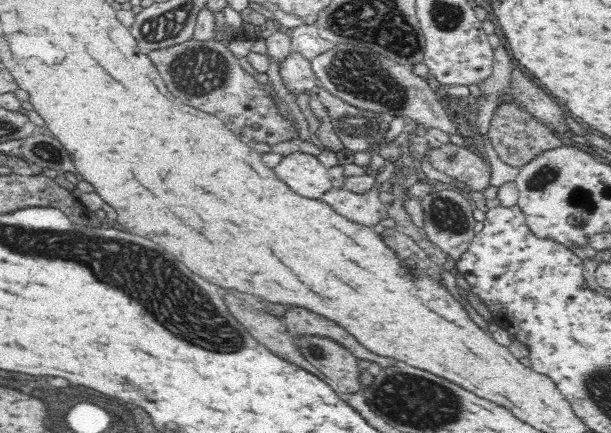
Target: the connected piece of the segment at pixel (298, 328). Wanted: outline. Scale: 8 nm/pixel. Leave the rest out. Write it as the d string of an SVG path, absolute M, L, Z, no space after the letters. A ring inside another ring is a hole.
M290 308L283 316L283 322L287 329L294 335L310 334L312 336L325 336L336 340L338 343L345 346L356 358L360 360L372 360L378 362L383 367L397 364L394 359L375 355L370 350L364 348L358 339L355 339L346 329L340 327L339 324L334 324L332 320L326 320L324 316L318 316L306 308Z

